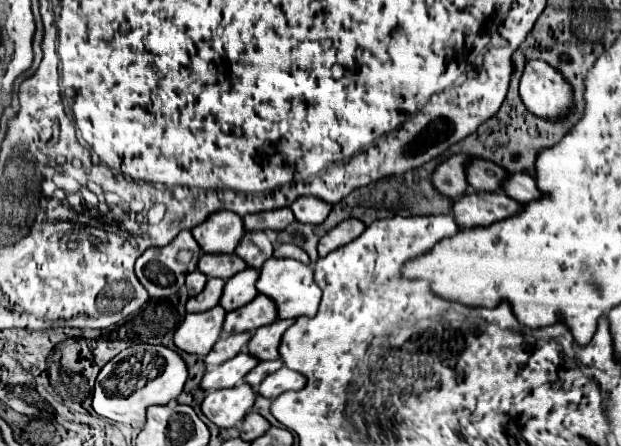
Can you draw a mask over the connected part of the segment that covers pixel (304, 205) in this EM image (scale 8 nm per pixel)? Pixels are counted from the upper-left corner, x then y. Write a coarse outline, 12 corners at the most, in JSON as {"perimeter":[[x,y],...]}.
{"perimeter":[[298,197],[296,221],[320,225],[332,205],[320,197]]}

